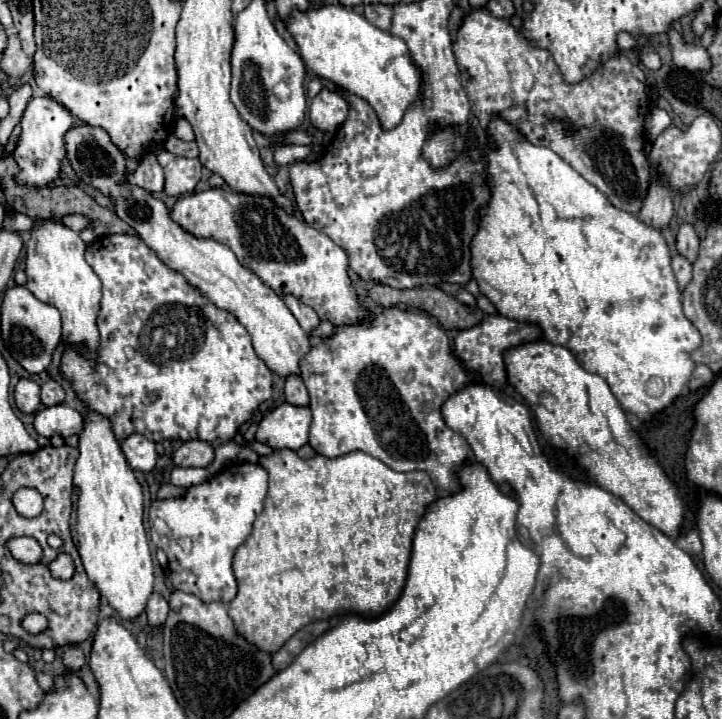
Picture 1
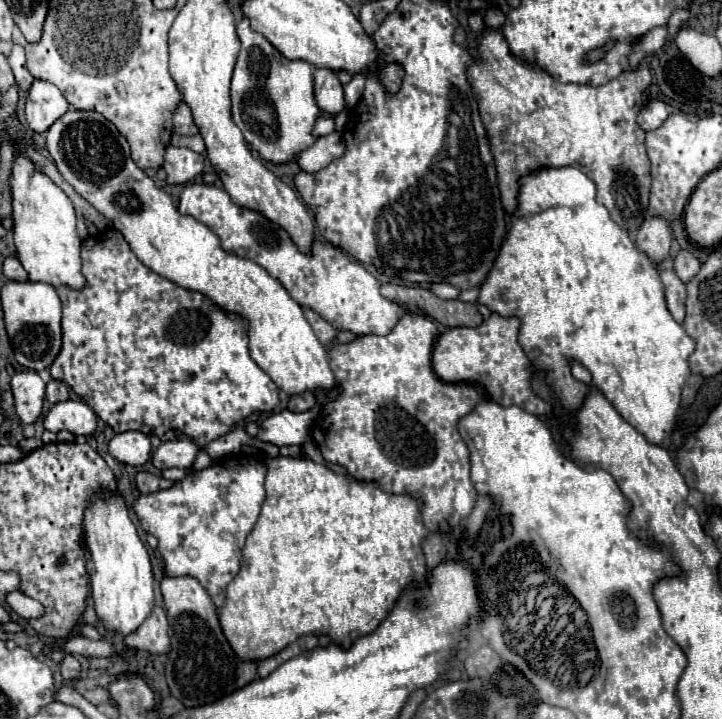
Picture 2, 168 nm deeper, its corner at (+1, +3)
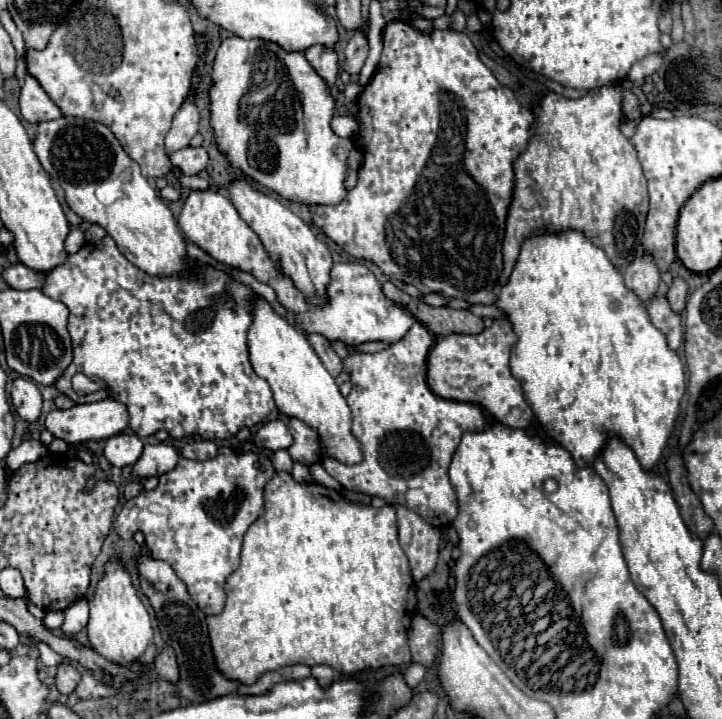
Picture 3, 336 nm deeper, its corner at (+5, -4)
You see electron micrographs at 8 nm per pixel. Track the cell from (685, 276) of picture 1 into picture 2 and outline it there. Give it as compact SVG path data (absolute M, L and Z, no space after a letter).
M661 271L659 275L661 275L661 283L665 287L667 309L671 311L671 315L677 323L683 323L683 319L685 319L685 283L673 271Z

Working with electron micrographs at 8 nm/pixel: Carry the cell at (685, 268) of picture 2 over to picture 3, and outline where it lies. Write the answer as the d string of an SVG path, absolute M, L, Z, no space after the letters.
M675 276L673 278L673 284L671 284L669 292L667 292L667 300L669 300L669 304L671 304L671 308L675 312L683 312L685 310L687 294L689 294L689 284L683 278Z

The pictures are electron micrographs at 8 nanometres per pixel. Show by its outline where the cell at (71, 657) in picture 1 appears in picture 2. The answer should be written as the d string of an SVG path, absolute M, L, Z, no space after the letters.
M73 655L63 657L63 661L61 661L61 675L63 675L63 679L65 681L73 681L73 679L79 677L79 673L81 673L79 661Z

